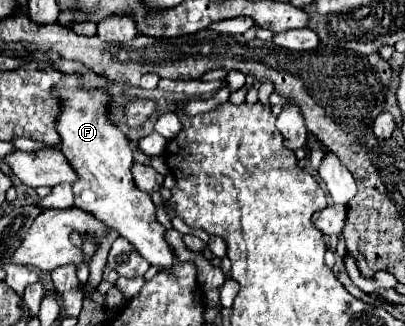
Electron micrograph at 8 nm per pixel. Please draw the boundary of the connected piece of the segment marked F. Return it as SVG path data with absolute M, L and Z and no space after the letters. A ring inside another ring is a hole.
M67 75L65 81L57 85L57 95L63 99L63 113L57 119L57 131L63 143L63 155L75 167L79 183L73 183L75 205L83 211L91 211L107 227L119 231L139 255L161 271L171 271L179 259L175 249L167 243L167 229L157 221L157 207L151 201L151 195L137 189L131 167L133 157L127 137L107 119L109 97L103 89L85 89L75 75Z

